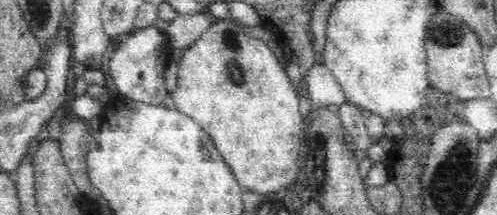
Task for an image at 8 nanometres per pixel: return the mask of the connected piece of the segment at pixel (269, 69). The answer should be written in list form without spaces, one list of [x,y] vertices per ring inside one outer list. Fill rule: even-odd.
[[[232,18],[212,20],[208,29],[190,47],[183,49],[183,55],[178,59],[173,98],[178,111],[194,117],[202,129],[212,135],[240,185],[256,193],[276,192],[299,178],[300,139],[303,139],[308,120],[302,118],[298,95],[288,79],[286,68],[264,41],[248,36],[242,27]]]

